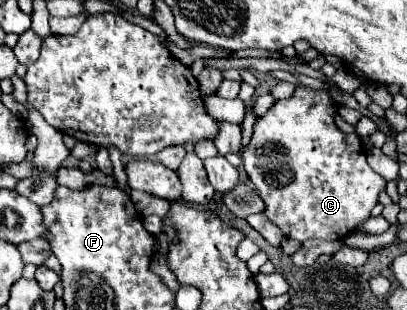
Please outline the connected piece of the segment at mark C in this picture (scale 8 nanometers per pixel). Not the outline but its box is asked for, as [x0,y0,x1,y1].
[243,87,385,241]

